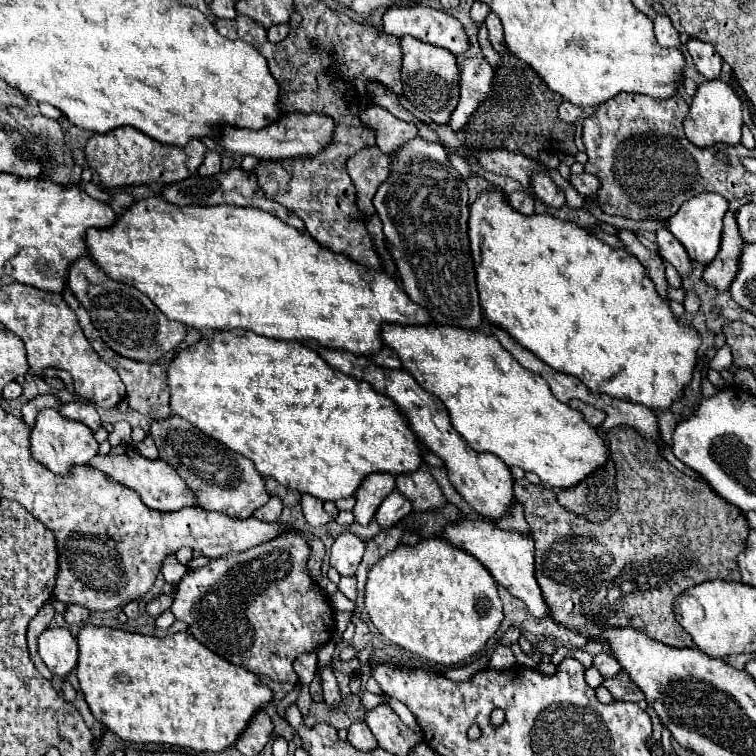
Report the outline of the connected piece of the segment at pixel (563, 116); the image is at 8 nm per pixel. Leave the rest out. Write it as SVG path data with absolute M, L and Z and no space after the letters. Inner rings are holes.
M564 100L564 102L562 102L562 106L558 108L558 112L560 112L560 120L564 120L564 122L568 122L568 124L574 124L574 122L580 118L582 108L580 108L580 106L570 104L568 100Z

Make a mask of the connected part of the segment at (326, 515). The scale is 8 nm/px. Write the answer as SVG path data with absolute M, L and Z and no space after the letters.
M302 494L300 506L302 506L306 520L316 528L326 526L328 522L332 522L338 516L338 508L334 506L334 502L324 502L324 500L318 500L310 494Z

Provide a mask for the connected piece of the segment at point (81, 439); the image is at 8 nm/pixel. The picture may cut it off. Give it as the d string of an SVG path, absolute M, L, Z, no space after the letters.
M42 410L36 418L36 426L30 434L32 456L42 462L50 472L66 476L74 466L86 466L98 454L98 442L94 440L94 432L82 424L62 418L56 410Z

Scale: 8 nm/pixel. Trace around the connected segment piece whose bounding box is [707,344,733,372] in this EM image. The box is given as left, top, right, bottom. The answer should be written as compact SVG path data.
M725 344L717 351L717 354L713 358L713 360L709 360L707 362L707 367L720 372L720 370L729 368L732 365L732 360L733 358L730 347Z

